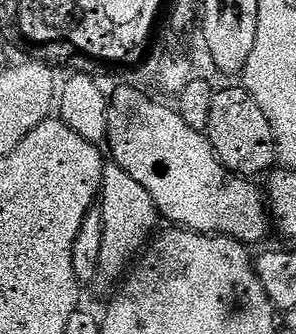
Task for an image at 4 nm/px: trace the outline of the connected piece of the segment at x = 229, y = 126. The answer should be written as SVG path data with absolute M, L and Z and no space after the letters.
M244 86L225 87L222 91L220 88L214 94L207 138L221 164L236 175L264 176L272 172L278 162L277 138L271 129L271 121L267 121L267 113L259 109L255 97L251 97L251 93L246 91Z

